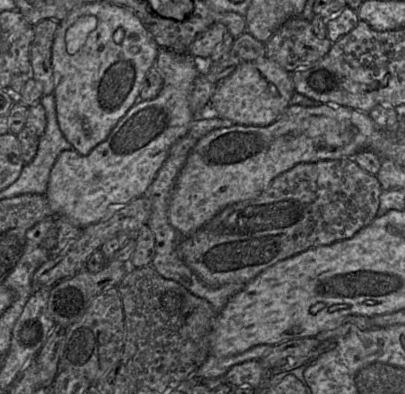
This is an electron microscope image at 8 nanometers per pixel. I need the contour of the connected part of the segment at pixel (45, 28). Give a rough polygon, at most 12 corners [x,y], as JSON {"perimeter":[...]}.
{"perimeter":[[59,22],[34,26],[31,77],[43,95],[54,91],[51,55]]}

